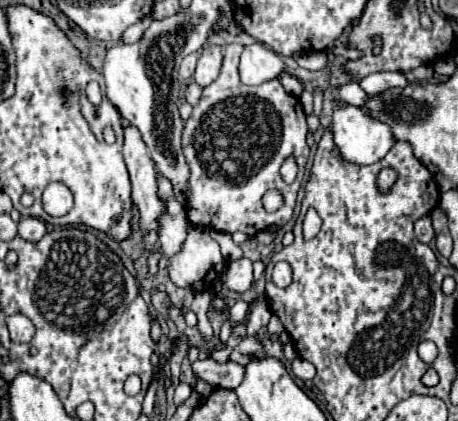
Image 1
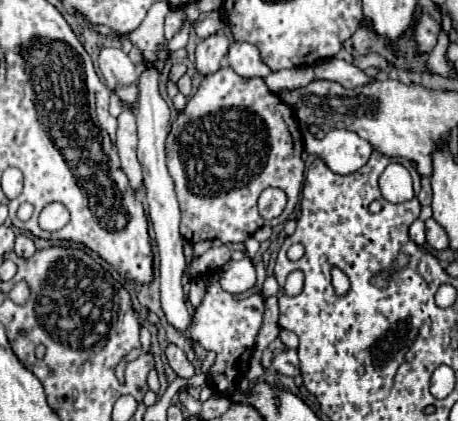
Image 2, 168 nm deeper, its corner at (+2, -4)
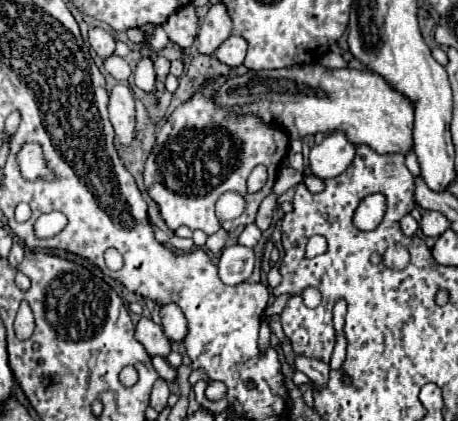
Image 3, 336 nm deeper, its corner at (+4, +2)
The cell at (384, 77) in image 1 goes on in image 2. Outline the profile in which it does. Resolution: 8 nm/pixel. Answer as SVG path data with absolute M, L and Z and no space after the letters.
M329 58L325 62L319 62L313 66L313 72L317 78L325 80L335 80L343 84L345 88L355 88L355 86L365 86L367 82L373 82L363 70L353 66L351 62L345 62L341 58Z

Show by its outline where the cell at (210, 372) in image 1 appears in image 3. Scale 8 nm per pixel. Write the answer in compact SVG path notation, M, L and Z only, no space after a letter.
M141 318L141 322L135 328L135 338L145 346L145 350L151 356L163 356L165 358L171 352L169 338L163 334L161 326L157 326L149 318Z

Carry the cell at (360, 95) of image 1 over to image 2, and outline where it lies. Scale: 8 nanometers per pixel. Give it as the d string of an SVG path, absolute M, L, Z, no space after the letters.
M289 68L289 70L279 70L279 72L271 72L263 78L263 82L267 84L267 88L271 88L271 92L281 92L285 88L293 90L299 86L309 84L311 80L315 80L313 70L307 68Z

